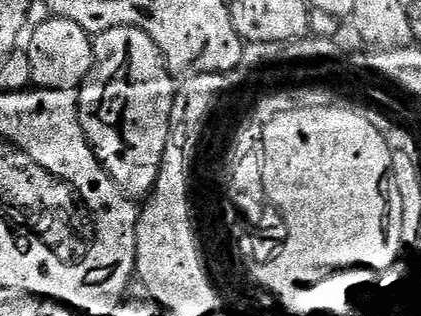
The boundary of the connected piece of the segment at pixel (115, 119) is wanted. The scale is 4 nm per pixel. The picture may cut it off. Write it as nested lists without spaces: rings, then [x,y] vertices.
[[[121,26],[120,28],[110,28],[104,32],[98,33],[93,40],[95,46],[95,64],[91,67],[91,73],[83,79],[83,83],[77,89],[79,98],[79,121],[83,127],[83,133],[87,141],[91,143],[91,149],[94,150],[95,156],[103,164],[104,170],[113,178],[113,182],[117,182],[117,186],[122,192],[126,192],[128,197],[143,198],[150,193],[152,186],[156,182],[157,174],[161,158],[165,154],[165,142],[169,136],[171,129],[171,115],[173,114],[173,102],[177,91],[176,77],[172,76],[171,71],[167,68],[167,61],[164,60],[161,50],[153,42],[153,38],[149,38],[149,34],[145,34],[139,28],[130,28],[129,26]]]

